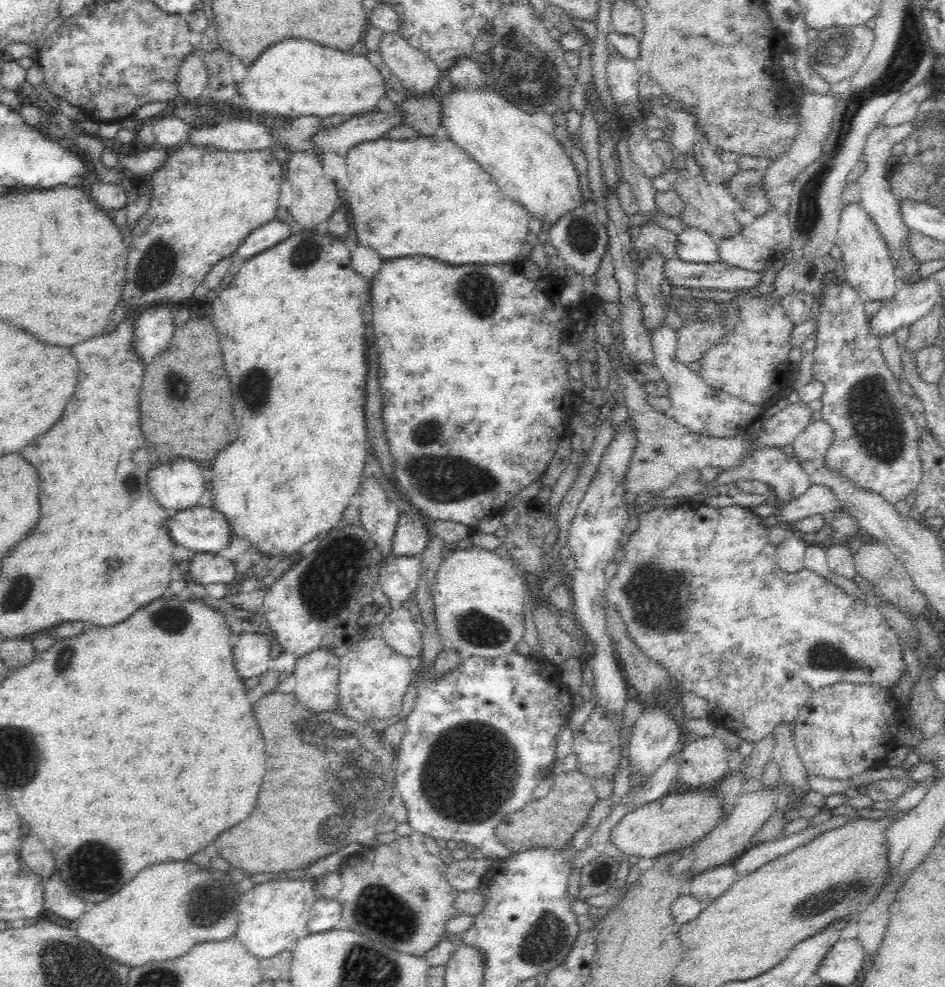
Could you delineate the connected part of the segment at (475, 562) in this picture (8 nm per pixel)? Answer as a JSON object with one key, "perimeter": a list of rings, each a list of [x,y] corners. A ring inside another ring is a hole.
{"perimeter":[[[470,547],[446,553],[434,574],[432,584],[435,621],[443,641],[451,644],[462,662],[481,657],[496,658],[514,653],[516,644],[524,636],[524,595],[526,588],[521,569],[504,552]]]}

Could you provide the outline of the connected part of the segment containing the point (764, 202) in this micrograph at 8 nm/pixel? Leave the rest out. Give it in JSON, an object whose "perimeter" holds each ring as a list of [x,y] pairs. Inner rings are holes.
{"perimeter":[[[738,169],[722,184],[735,202],[756,217],[772,208],[772,194],[764,189],[764,174],[764,169]]]}

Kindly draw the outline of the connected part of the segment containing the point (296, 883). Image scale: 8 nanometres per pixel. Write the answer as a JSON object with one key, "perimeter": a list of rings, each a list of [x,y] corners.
{"perimeter":[[[277,876],[271,881],[256,884],[254,888],[240,896],[235,910],[238,913],[238,932],[235,936],[248,948],[252,956],[258,958],[270,958],[276,956],[290,944],[296,944],[298,939],[310,934],[307,929],[310,909],[316,902],[314,896],[314,881],[300,879],[288,879]]]}

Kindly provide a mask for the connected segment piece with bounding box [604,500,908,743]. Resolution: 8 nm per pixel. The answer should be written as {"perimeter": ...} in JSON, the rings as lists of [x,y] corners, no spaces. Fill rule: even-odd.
{"perimeter":[[[692,500],[668,508],[662,507],[661,504],[638,519],[638,529],[629,536],[627,544],[623,546],[623,552],[626,554],[618,563],[616,574],[608,580],[608,588],[604,590],[605,602],[610,607],[618,609],[630,638],[639,645],[642,652],[650,660],[659,662],[659,665],[670,673],[679,689],[706,699],[711,719],[734,731],[741,740],[752,743],[760,742],[762,738],[772,733],[778,724],[794,722],[800,709],[815,690],[837,682],[879,684],[892,689],[898,682],[907,679],[908,675],[899,636],[874,604],[868,605],[850,596],[831,580],[806,567],[796,574],[784,574],[776,563],[777,548],[770,543],[768,537],[762,518],[754,514],[750,508],[739,505],[716,508]]]}

